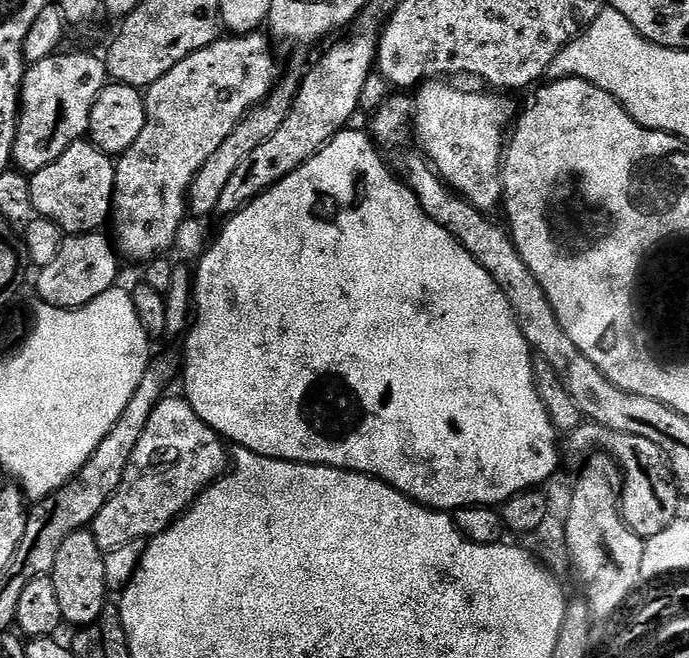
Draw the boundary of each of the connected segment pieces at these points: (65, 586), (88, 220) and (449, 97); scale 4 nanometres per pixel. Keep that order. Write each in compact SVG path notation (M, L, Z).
M81 530L70 534L70 538L62 542L58 554L52 559L50 575L54 582L54 590L58 594L58 606L62 609L65 625L92 626L99 621L110 597L104 557L105 553L98 546L92 531Z
M87 139L75 140L50 166L31 173L30 194L37 217L54 222L65 234L94 232L109 223L112 214L112 195L116 185L116 166L113 157Z
M437 78L419 85L414 96L414 136L420 139L419 151L445 184L488 214L491 208L499 209L502 204L500 169L514 108L512 112L511 102L504 97L507 95L492 90L467 92L456 84L459 83Z

